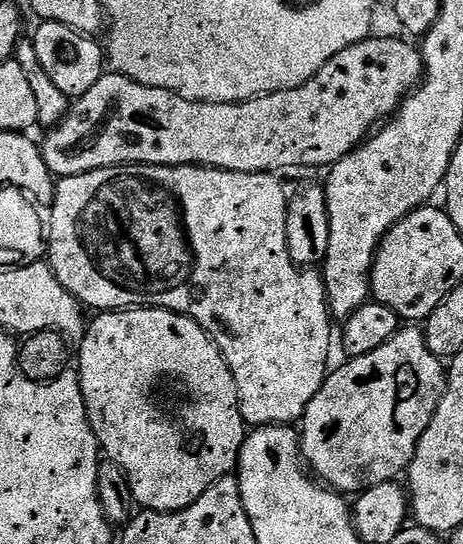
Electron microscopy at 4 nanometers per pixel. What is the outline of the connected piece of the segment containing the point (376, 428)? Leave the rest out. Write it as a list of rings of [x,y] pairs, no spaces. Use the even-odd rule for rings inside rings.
[[[407,324],[398,329],[387,342],[381,344],[367,355],[357,355],[347,360],[344,366],[339,366],[328,373],[327,379],[323,382],[323,386],[317,392],[317,396],[313,396],[313,400],[309,404],[309,408],[303,414],[301,419],[301,445],[303,448],[303,460],[309,467],[310,473],[314,475],[318,481],[326,484],[330,489],[336,492],[342,492],[347,496],[358,496],[364,490],[373,488],[377,484],[385,484],[386,482],[394,482],[406,471],[411,465],[413,456],[415,455],[415,446],[421,440],[421,436],[425,432],[425,428],[429,428],[429,424],[433,420],[433,416],[437,412],[437,408],[441,404],[441,400],[447,391],[447,370],[444,363],[433,352],[429,352],[429,344],[427,343],[427,335],[418,325]]]

